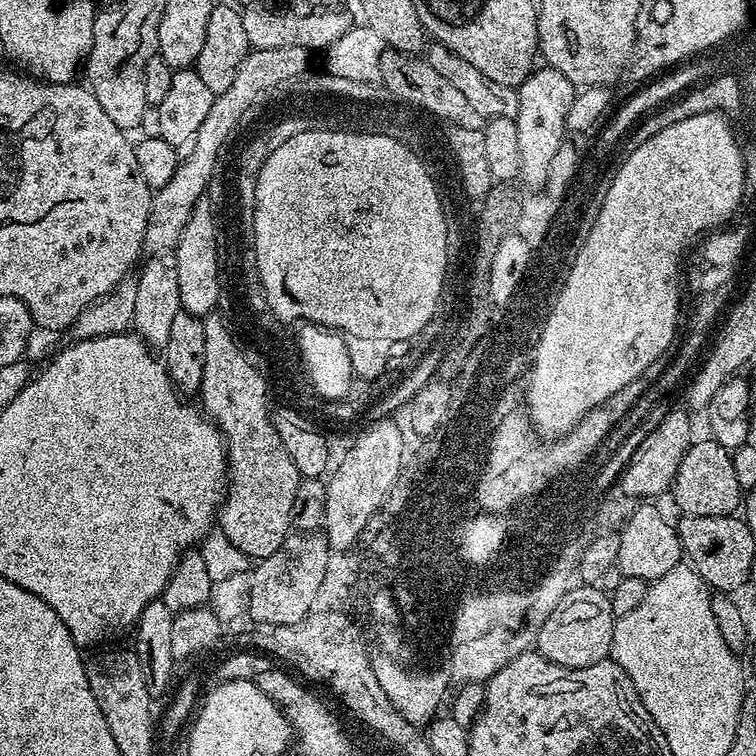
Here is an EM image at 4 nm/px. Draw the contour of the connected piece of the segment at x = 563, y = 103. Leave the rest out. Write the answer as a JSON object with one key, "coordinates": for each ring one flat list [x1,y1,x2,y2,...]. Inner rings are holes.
{"coordinates":[[540,66,520,83,518,91,520,93,520,101,518,102,518,114,514,119,516,121,516,129,518,130,519,179,521,181,525,180,530,187,539,189,548,181,550,162,553,161,553,152,556,151,556,144,560,138,560,127,561,124,565,124,568,120,570,106,574,102,578,88,577,85,570,82,570,78,566,78,566,74,562,74,558,70,547,66]]}

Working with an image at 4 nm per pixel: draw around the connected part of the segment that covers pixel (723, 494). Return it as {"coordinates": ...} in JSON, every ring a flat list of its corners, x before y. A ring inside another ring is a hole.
{"coordinates":[[697,439,686,450,676,470,670,496,676,499,677,506,681,508,679,511,686,516,733,515,741,507,742,489,734,475,732,452,714,439]]}

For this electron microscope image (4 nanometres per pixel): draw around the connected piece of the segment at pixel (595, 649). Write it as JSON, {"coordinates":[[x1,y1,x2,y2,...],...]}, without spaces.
{"coordinates":[[579,585,567,589,547,613,536,640,536,650,552,664,582,669,597,665,611,655,616,617,611,597,601,587]]}

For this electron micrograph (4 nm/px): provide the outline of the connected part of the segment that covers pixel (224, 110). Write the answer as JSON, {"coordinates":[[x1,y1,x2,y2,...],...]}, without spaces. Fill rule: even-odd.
{"coordinates":[[278,46,274,50,251,49,244,61,238,66,238,74,234,74,234,82,227,90,218,93,214,106,210,106,210,114,198,126,196,137,193,138,187,154,191,157,187,163,180,161,174,170,174,176,166,182,152,197,152,213,148,219,148,229,144,234,147,247,152,250,175,249,182,234,182,226,188,217,188,206,195,199,196,194,203,188,204,180,207,180,211,171,212,159,217,152,223,149,225,137,228,131,236,124,241,113,245,112,250,102,259,98,264,90,271,85,277,85,279,81,286,79,300,80,309,71,309,49,302,46],[304,72,304,73,303,73]]}

